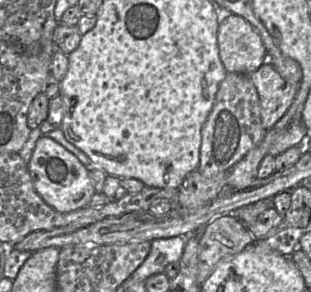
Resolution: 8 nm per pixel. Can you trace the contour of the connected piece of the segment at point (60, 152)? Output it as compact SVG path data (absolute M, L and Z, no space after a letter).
M41 136L28 163L37 193L50 207L68 213L88 206L95 189L86 167L71 152L51 138Z

